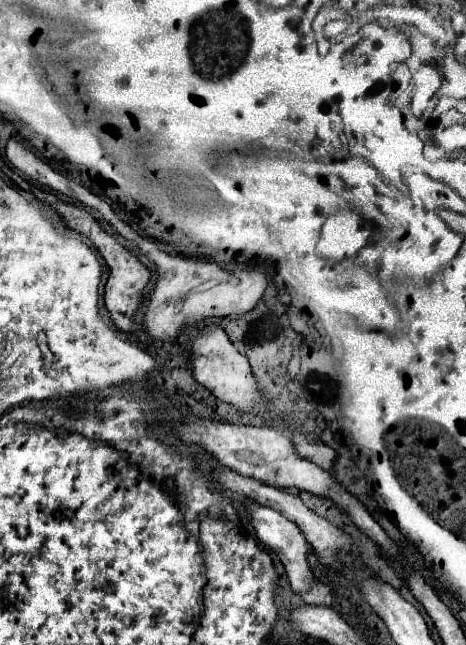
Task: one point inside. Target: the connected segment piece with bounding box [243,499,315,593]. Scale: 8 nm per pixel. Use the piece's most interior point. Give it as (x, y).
(272, 529)

